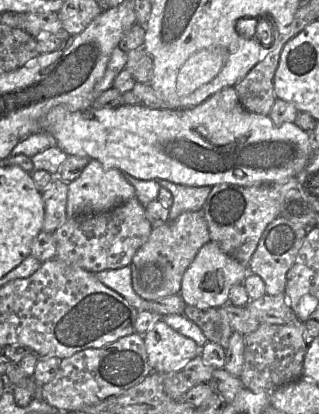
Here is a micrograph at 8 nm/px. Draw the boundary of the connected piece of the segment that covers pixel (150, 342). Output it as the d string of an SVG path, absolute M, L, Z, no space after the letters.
M161 318L155 321L143 338L148 362L158 373L180 370L201 354L201 348L194 340L172 329Z

